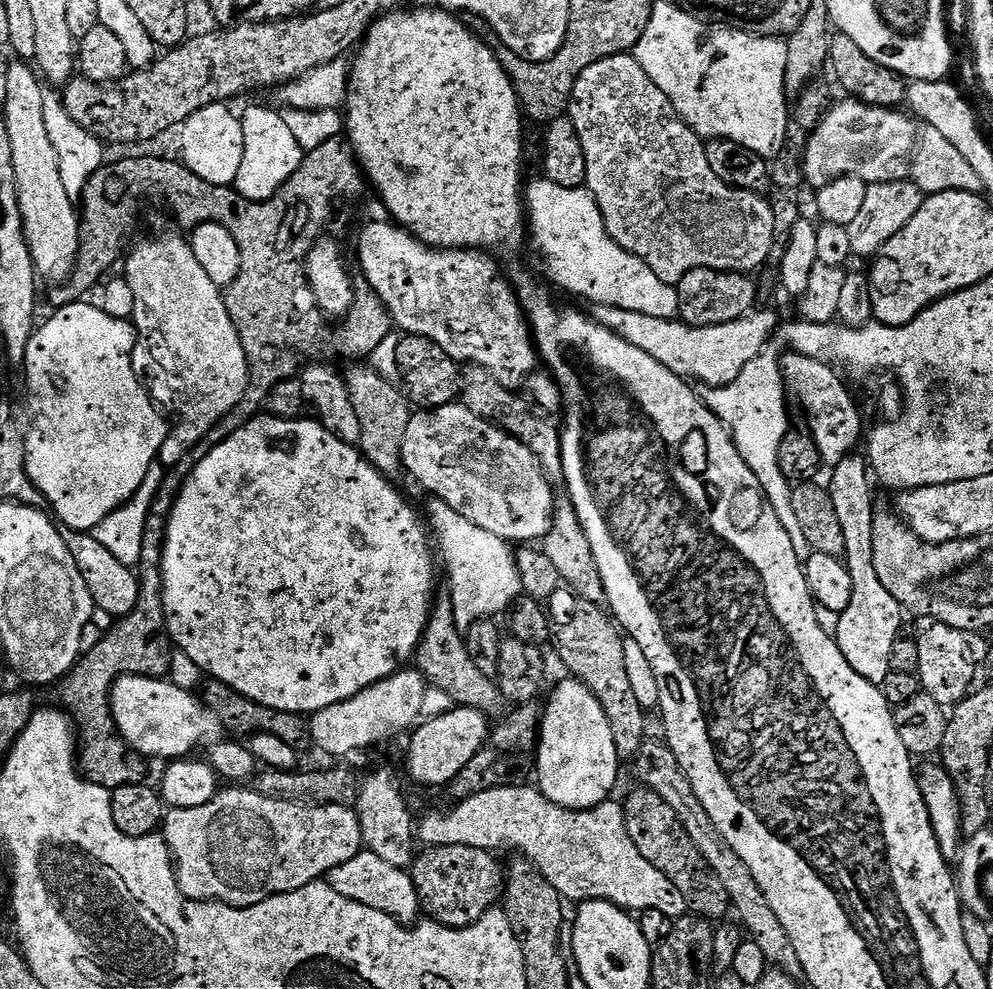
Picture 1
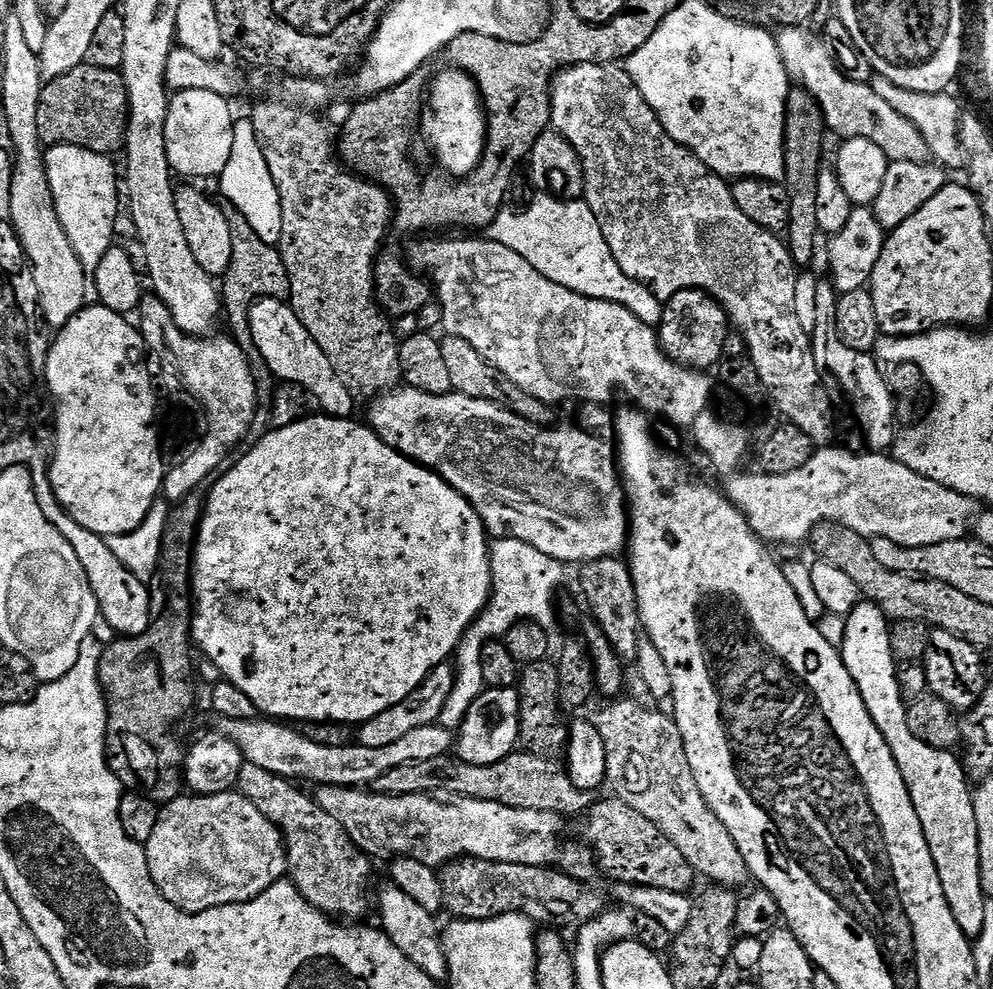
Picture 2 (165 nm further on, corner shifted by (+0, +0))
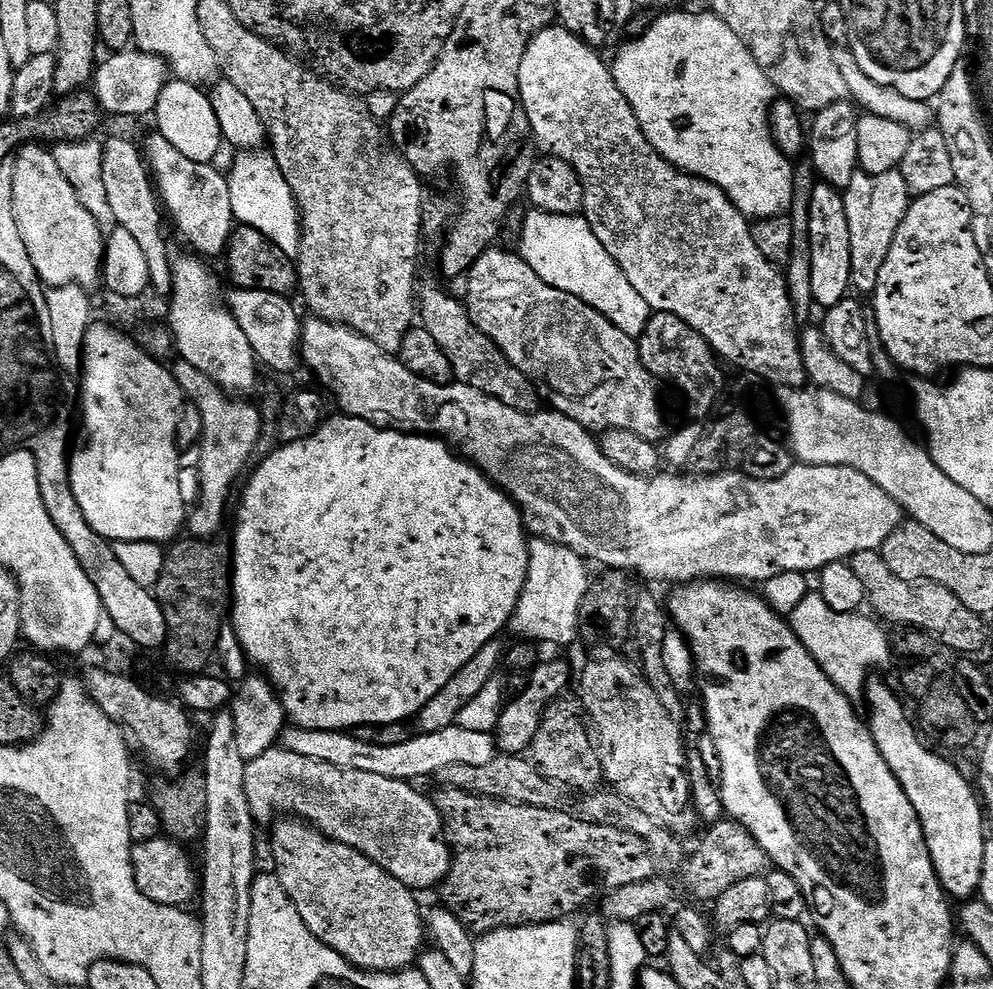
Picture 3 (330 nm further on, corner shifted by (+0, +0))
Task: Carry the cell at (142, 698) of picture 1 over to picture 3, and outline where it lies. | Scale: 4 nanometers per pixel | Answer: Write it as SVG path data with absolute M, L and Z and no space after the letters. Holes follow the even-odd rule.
M288 726L282 733L282 744L294 754L302 754L302 758L318 758L318 762L330 762L330 766L338 766L342 770L362 770L366 774L382 774L382 778L409 782L416 782L419 776L435 777L446 766L482 766L498 755L498 740L492 732L466 730L457 726L437 732L413 734L406 742L402 742L402 746L374 746L370 742L362 742L357 736L344 730L331 732L330 730Z

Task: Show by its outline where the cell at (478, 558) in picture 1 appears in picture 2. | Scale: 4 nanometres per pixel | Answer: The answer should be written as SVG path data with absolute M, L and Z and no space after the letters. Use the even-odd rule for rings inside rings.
M497 539L491 545L492 553L492 596L488 600L488 605L484 607L480 617L468 628L460 645L454 653L454 667L457 677L464 676L480 676L480 651L488 640L503 638L510 630L510 626L514 626L519 620L533 620L535 624L541 624L542 627L551 629L552 623L558 620L558 612L554 605L557 603L556 591L560 588L560 583L564 580L565 565L560 561L550 558L550 554L542 554L542 550L534 550L534 546L530 546L521 540L505 540Z

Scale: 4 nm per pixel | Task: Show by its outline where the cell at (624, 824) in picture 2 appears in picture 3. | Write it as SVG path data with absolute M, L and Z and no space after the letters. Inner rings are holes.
M441 787L440 793L435 793L436 808L444 820L444 834L453 851L452 865L448 877L439 885L438 893L442 899L443 907L451 910L454 915L464 923L473 933L483 934L493 932L496 928L519 928L522 924L554 924L572 915L583 906L587 900L596 895L607 894L618 890L622 886L630 886L638 878L636 872L636 851L642 848L642 841L626 830L618 830L610 826L598 826L585 820L575 820L570 814L562 814L558 810L535 808L525 804L515 804L509 800L495 800L489 796L475 796L461 788Z

